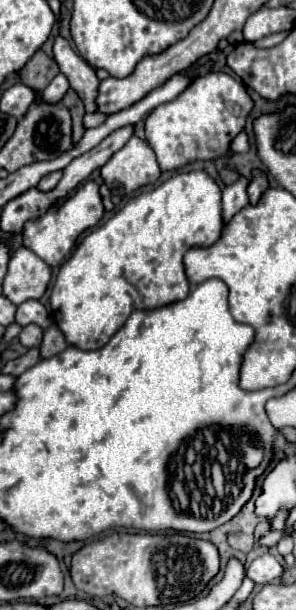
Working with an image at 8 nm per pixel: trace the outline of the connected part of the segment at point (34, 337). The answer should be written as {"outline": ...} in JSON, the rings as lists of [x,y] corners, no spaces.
{"outline":[[[26,325],[22,331],[20,331],[20,343],[24,347],[38,347],[40,341],[42,341],[42,329],[38,325]]]}

